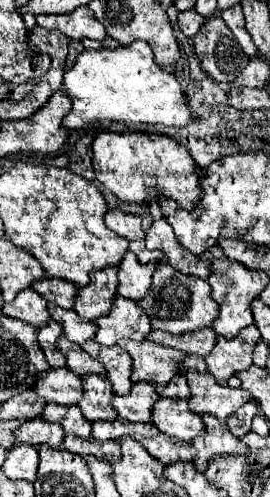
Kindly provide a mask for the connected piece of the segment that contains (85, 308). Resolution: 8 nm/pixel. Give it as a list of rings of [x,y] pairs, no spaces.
[[[102,268],[90,272],[90,284],[86,288],[78,288],[74,312],[82,320],[94,320],[98,316],[104,316],[112,308],[116,284],[116,268]]]

